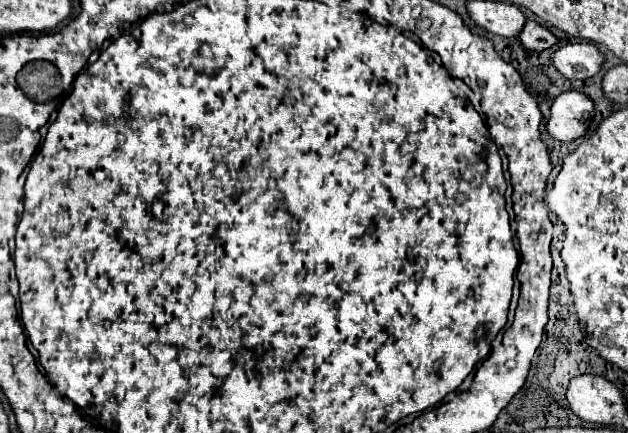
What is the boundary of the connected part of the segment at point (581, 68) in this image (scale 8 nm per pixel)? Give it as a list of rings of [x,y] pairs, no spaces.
[[[568,43],[558,47],[558,51],[552,55],[552,63],[566,79],[584,81],[602,69],[604,55],[594,43]]]

